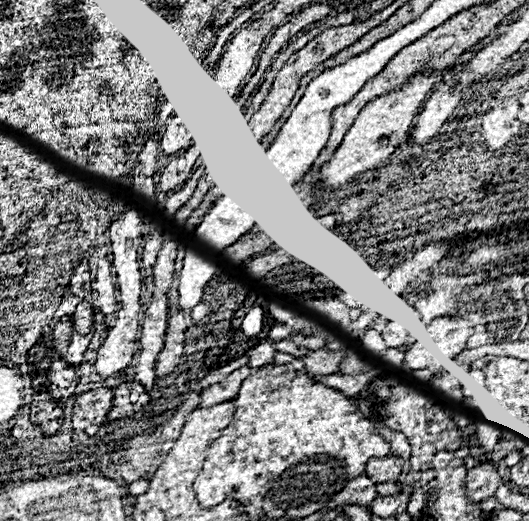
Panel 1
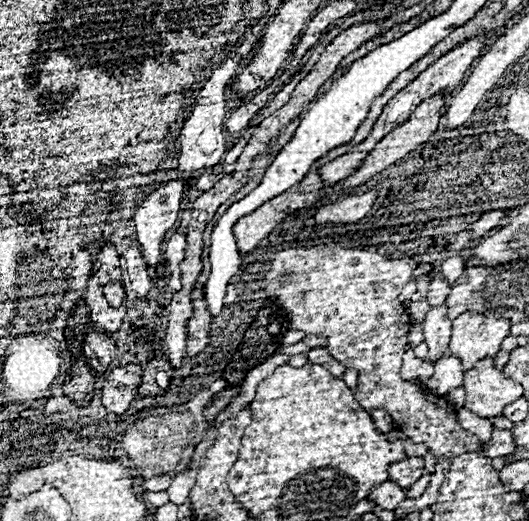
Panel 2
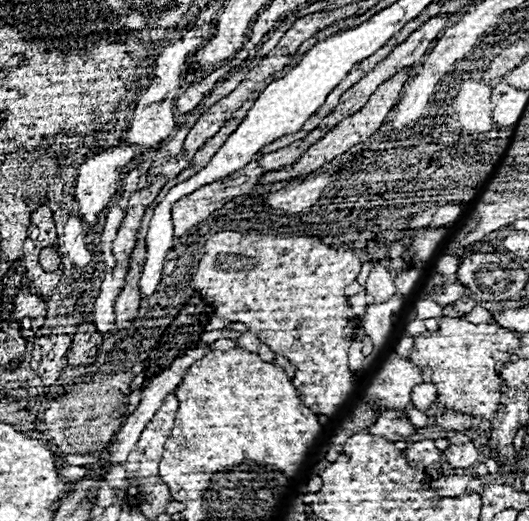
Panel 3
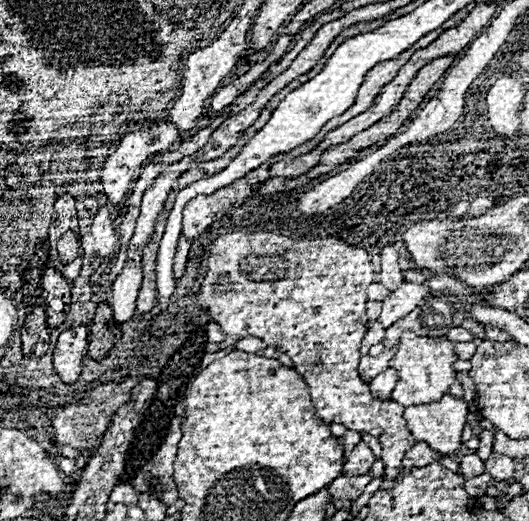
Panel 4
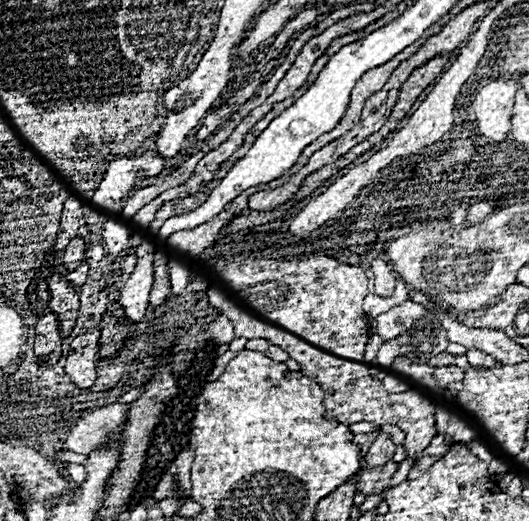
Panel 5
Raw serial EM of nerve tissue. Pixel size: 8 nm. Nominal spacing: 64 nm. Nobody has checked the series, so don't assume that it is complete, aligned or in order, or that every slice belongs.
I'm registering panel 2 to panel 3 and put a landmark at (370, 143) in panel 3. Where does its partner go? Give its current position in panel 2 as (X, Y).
(423, 149)

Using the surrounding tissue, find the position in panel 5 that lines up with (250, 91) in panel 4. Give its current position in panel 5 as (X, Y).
(229, 123)

